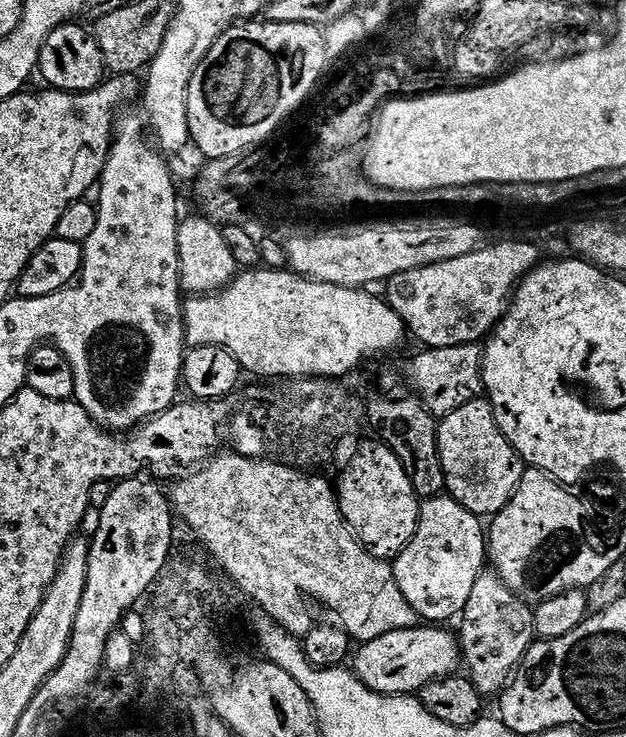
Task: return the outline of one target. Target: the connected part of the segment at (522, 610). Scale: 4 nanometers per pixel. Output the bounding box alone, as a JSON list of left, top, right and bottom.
[458,571,534,698]

